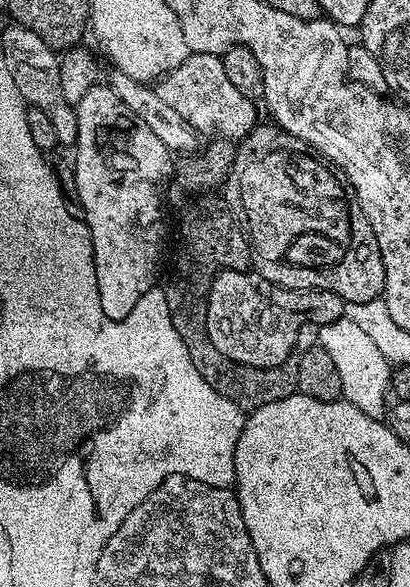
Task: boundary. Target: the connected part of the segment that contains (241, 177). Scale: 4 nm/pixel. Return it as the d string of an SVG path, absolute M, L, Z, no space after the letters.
M260 123L250 134L238 141L235 150L235 161L225 181L225 193L227 192L228 202L233 207L240 208L243 211L241 227L247 233L247 242L251 245L249 260L250 263L255 263L252 264L254 271L282 288L296 290L316 288L322 292L335 292L347 304L360 304L361 302L380 299L385 286L385 262L381 262L381 250L377 250L377 238L373 238L373 226L369 226L369 222L365 218L361 206L356 202L347 181L343 179L339 169L331 161L325 159L314 148L309 147L301 138L289 134L285 129L276 126L274 123L266 123Z

